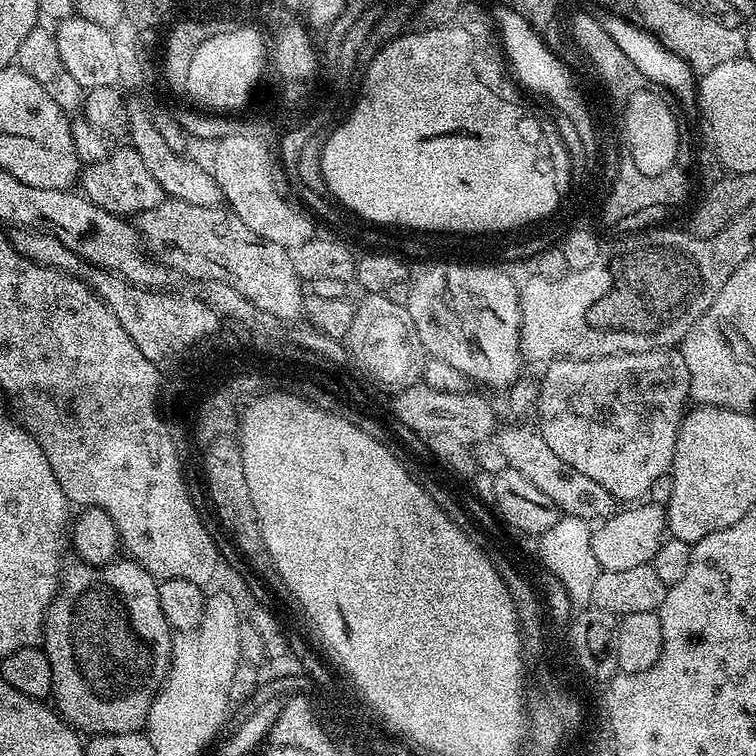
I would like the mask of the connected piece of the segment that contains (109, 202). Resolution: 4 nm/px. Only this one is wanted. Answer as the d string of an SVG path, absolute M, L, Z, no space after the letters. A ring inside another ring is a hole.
M130 146L113 147L110 155L102 162L94 162L83 169L78 180L83 195L87 196L102 210L114 213L121 218L135 218L141 212L154 210L166 199L162 186L154 179L154 174L146 170L142 158ZM84 187L84 188L83 188Z

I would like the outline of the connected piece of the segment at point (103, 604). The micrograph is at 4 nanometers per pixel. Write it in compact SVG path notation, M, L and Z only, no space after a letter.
M123 559L106 564L75 562L69 568L67 565L59 577L52 604L44 615L42 647L50 658L51 699L57 700L55 711L73 729L92 736L141 731L148 723L148 711L156 693L163 687L168 669L172 667L174 629L162 614L157 577L135 560Z

